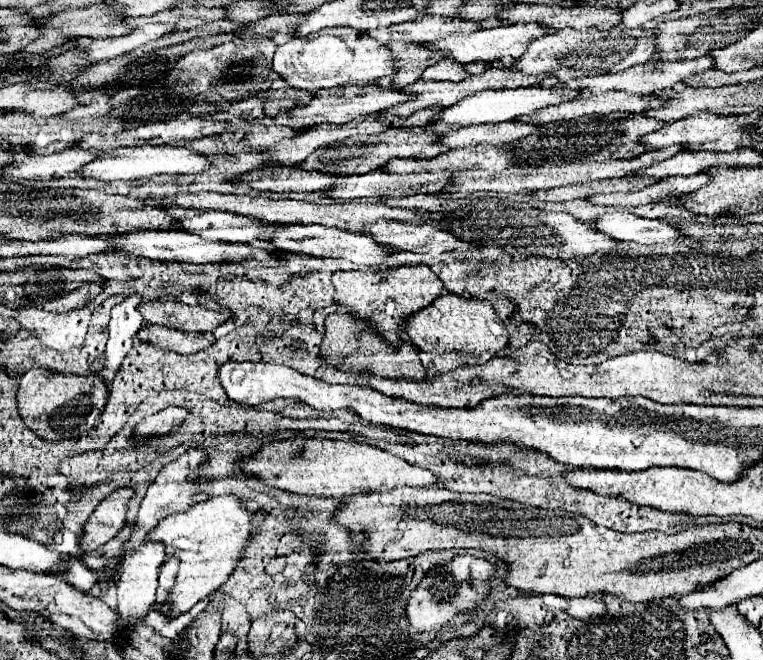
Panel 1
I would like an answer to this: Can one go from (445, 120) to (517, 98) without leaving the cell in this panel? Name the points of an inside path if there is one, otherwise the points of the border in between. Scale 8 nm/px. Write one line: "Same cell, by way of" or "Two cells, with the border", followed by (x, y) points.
Same cell, by way of (481, 107)

